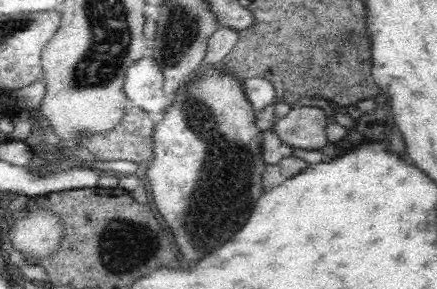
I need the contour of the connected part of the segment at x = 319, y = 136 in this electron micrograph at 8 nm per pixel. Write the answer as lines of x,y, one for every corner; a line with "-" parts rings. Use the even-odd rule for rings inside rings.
317,106
295,107
286,116
273,122
271,132
280,139
280,142
288,145
291,149
320,150
329,142
326,131
329,122
326,112

